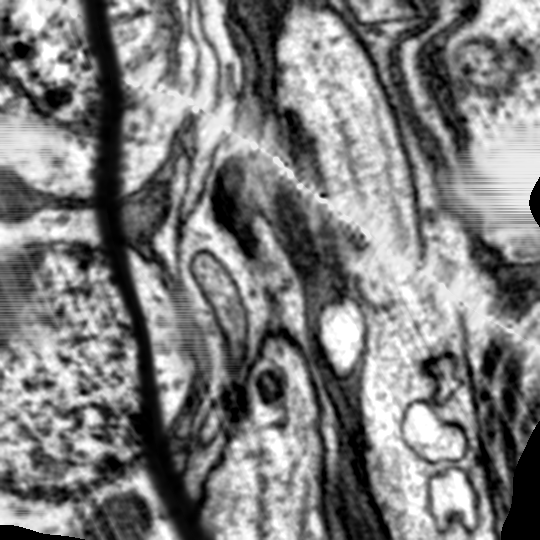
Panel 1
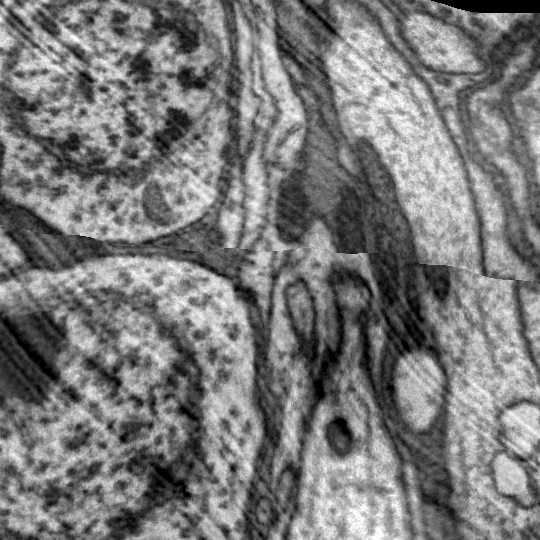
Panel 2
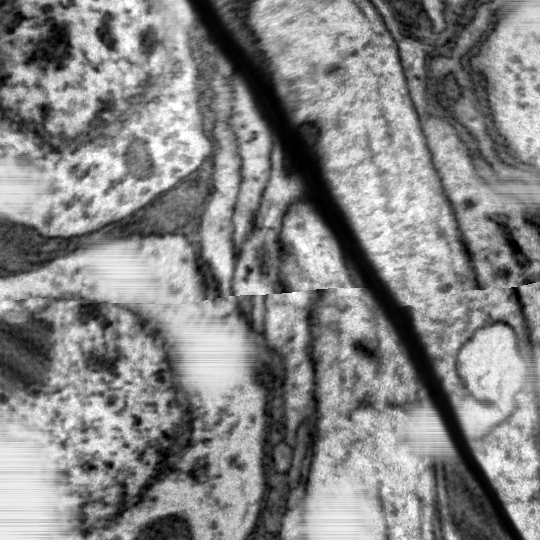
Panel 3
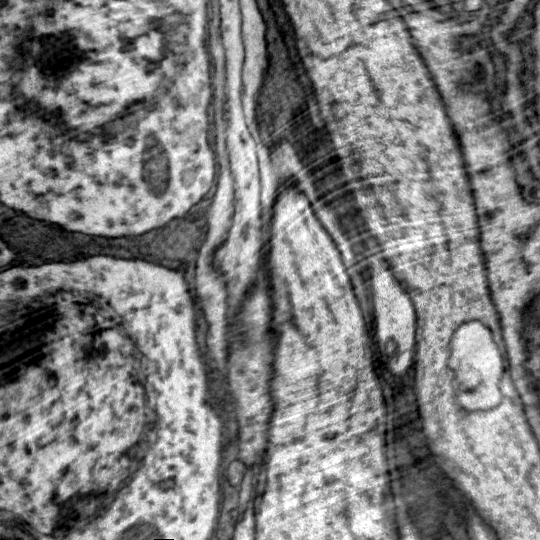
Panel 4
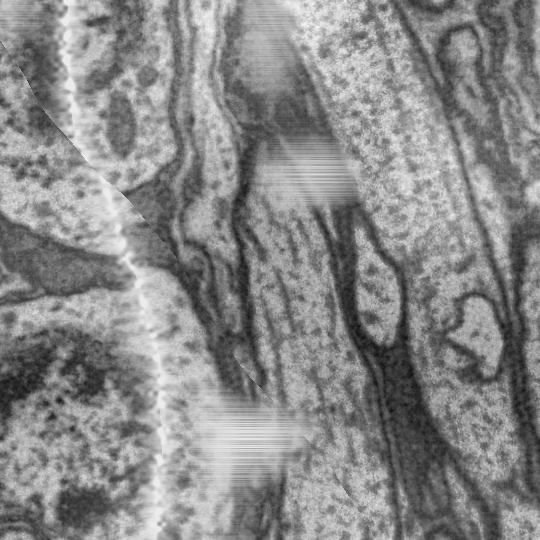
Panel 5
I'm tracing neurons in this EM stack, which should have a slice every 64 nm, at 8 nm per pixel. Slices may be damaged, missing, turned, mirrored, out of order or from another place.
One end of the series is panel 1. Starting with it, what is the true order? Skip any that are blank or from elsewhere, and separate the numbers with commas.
1, 2, 3, 4, 5

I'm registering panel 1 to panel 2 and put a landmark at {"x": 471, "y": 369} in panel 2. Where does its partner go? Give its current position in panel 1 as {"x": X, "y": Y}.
{"x": 391, "y": 313}

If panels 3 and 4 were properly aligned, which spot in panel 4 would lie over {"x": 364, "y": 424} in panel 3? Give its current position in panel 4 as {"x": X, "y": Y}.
{"x": 318, "y": 447}

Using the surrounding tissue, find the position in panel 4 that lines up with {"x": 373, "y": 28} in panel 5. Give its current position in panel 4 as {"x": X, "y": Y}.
{"x": 375, "y": 38}

